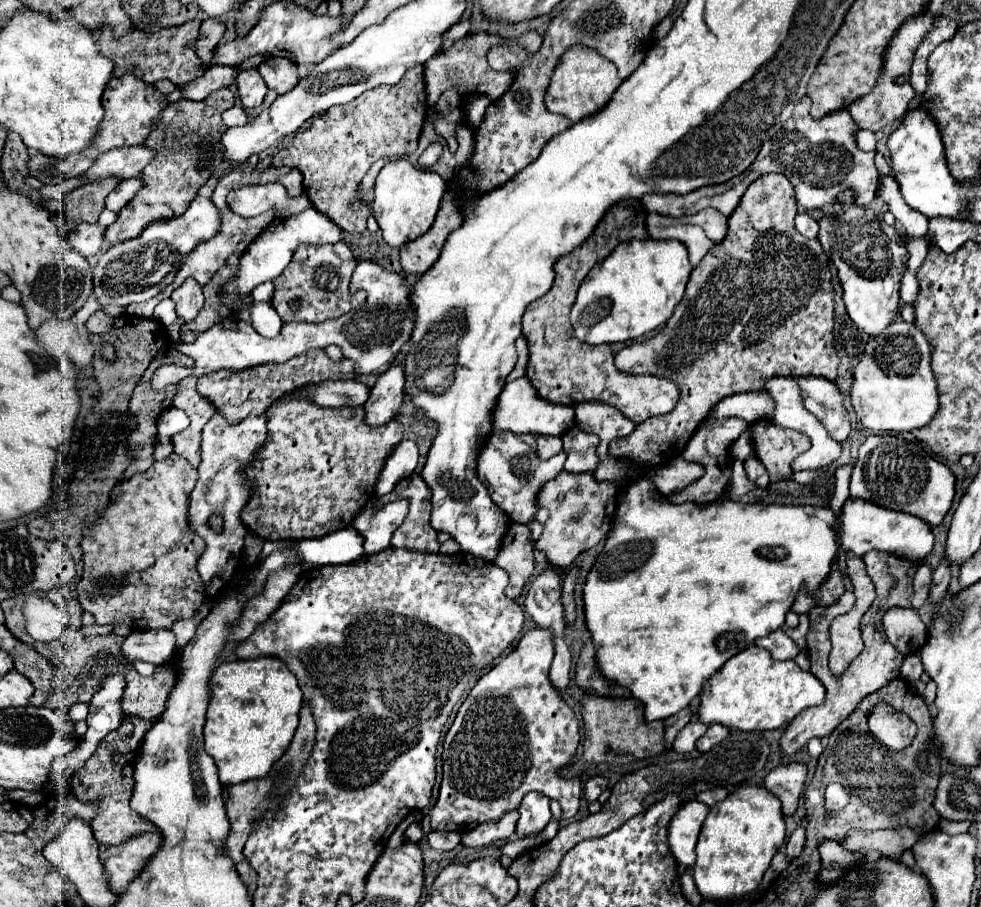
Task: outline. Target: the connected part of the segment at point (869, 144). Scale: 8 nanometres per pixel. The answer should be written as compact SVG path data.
M860 130L858 136L856 136L856 140L858 140L858 148L868 150L868 152L874 152L876 150L876 136L874 136L874 132Z

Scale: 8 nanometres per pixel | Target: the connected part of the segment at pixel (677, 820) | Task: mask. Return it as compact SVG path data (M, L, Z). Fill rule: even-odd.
M698 800L684 802L682 808L672 816L668 824L668 846L672 856L680 864L694 864L696 858L696 840L702 828L702 822L708 814L708 806L704 806Z

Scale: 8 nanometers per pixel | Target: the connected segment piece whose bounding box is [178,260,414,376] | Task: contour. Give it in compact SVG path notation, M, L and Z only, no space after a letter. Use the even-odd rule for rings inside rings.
M362 260L358 262L354 276L350 280L350 291L352 294L356 290L364 290L366 302L360 308L350 310L346 316L340 316L338 320L328 320L328 324L306 324L306 322L292 322L292 324L282 324L282 330L276 338L268 340L258 336L254 328L246 322L240 320L226 320L210 330L202 332L192 344L180 344L178 350L188 354L194 360L194 366L190 368L192 376L202 376L210 374L216 370L230 370L230 372L240 372L258 364L268 364L268 362L286 362L288 358L294 358L298 354L304 354L310 348L326 348L330 344L336 344L342 348L342 354L346 358L354 360L356 374L384 374L394 356L398 354L400 346L410 340L412 332L412 312L408 304L410 290L404 286L404 278L396 272L390 272L382 266L378 266L372 260Z

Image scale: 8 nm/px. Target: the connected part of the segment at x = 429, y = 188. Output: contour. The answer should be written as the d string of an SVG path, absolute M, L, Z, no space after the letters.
M404 158L388 162L376 178L374 202L372 202L372 216L376 218L382 230L384 242L390 246L402 246L422 236L434 224L444 192L446 192L446 182L436 172L416 170Z

